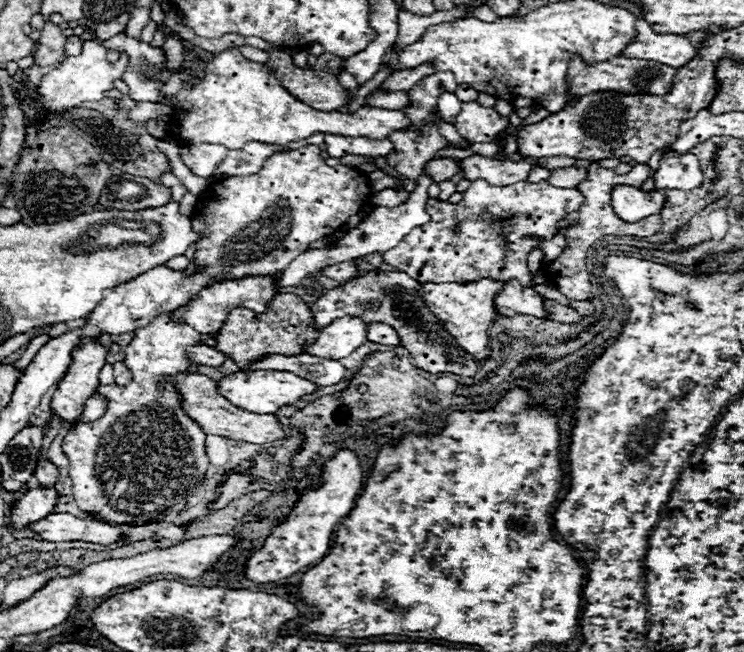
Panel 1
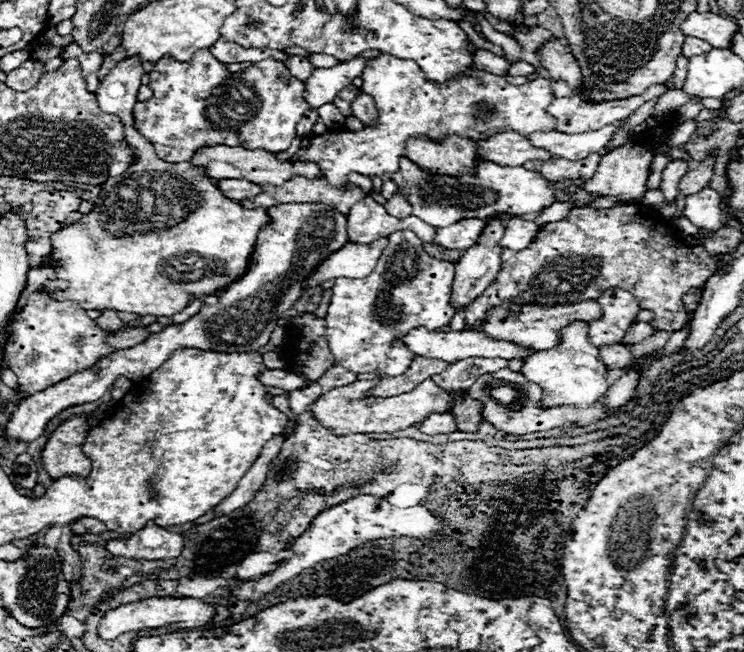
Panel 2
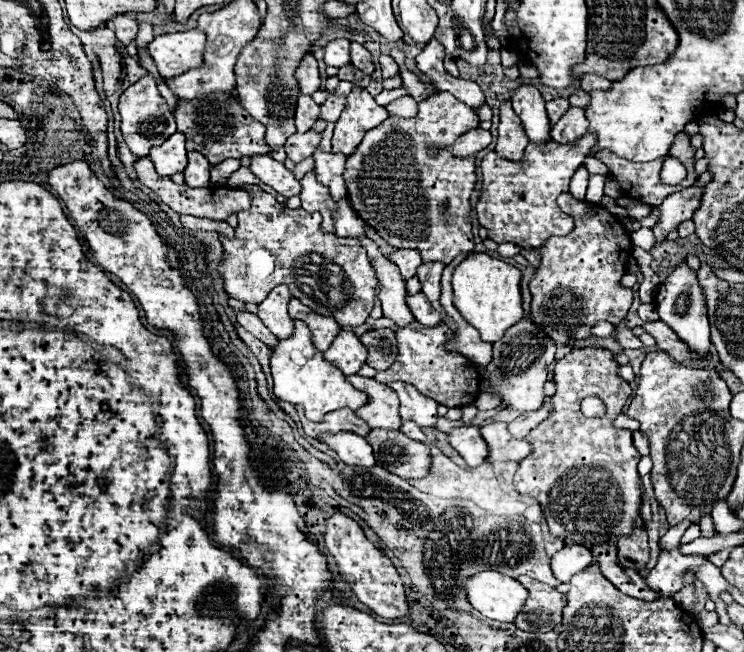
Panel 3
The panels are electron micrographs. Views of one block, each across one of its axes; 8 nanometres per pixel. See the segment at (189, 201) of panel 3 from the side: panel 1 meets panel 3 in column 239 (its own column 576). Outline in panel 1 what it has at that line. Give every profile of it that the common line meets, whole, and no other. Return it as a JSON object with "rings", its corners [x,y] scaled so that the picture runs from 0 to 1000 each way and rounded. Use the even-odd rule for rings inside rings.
{"rings":[[[634,279],[616,313],[575,304],[570,322],[578,340],[556,350],[535,380],[516,387],[513,399],[562,433],[694,426],[702,439],[712,439],[718,423],[707,408],[710,390],[723,380],[726,368],[739,368],[750,356],[750,340],[777,325],[782,313],[785,301],[774,288],[745,288],[737,279],[683,285]]]}

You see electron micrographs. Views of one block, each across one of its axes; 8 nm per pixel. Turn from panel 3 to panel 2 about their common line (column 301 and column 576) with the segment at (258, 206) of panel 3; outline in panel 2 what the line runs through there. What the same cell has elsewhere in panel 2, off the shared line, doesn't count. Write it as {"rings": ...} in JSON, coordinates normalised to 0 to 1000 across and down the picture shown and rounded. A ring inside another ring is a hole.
{"rings":[[[836,313],[812,322],[796,319],[774,319],[763,331],[750,340],[739,340],[726,347],[718,371],[702,387],[675,383],[672,417],[664,433],[629,469],[626,475],[626,500],[634,500],[640,491],[651,485],[653,475],[669,469],[675,460],[694,457],[694,463],[723,463],[723,466],[755,466],[755,463],[777,463],[806,454],[815,442],[836,442],[852,454],[863,475],[879,479],[879,491],[874,494],[882,506],[906,509],[919,503],[922,472],[917,463],[917,451],[927,442],[944,439],[962,417],[965,393],[954,393],[949,383],[930,383],[925,371],[895,340],[890,331],[866,313]]]}

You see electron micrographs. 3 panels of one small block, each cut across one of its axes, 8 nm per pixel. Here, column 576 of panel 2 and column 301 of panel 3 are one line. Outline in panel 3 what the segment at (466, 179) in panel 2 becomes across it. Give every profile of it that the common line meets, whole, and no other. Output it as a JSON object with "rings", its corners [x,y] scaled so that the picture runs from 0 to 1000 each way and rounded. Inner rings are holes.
{"rings":[[[417,264],[411,267],[406,276],[406,294],[403,294],[403,307],[406,307],[406,319],[414,325],[430,325],[435,331],[433,337],[433,353],[438,359],[449,359],[449,319],[452,310],[444,304],[444,294],[435,282],[430,282],[425,276],[425,267]]]}

